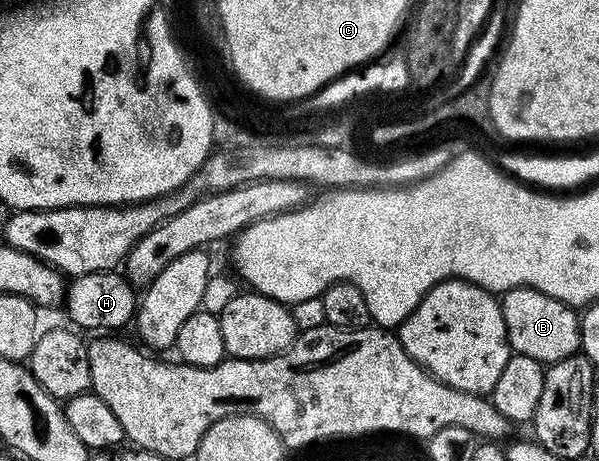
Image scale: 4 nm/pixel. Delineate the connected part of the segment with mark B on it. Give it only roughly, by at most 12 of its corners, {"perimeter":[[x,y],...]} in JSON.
{"perimeter":[[508,289],[508,343],[543,367],[579,352],[582,322],[539,289]]}

